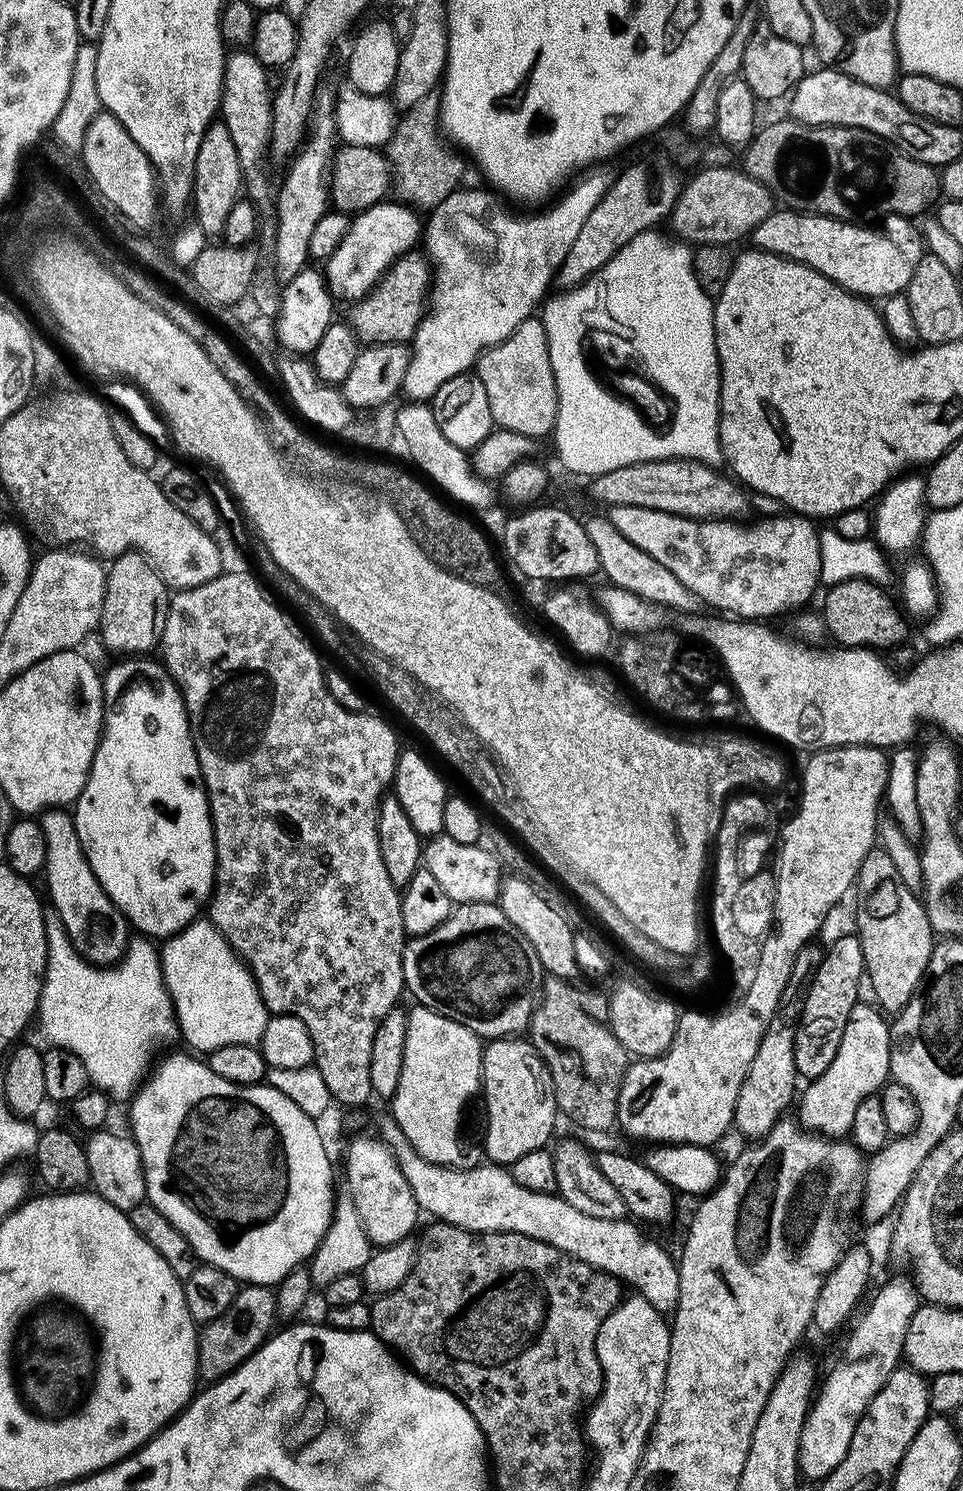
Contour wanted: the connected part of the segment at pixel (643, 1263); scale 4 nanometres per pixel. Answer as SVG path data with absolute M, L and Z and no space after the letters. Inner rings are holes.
M388 1114L380 1120L378 1135L394 1154L406 1182L410 1182L410 1190L421 1213L428 1215L429 1212L437 1221L471 1232L513 1232L538 1238L538 1242L546 1242L566 1254L577 1256L581 1265L597 1273L633 1284L636 1287L633 1289L661 1314L675 1313L680 1297L677 1261L662 1245L647 1240L631 1219L590 1218L590 1214L574 1210L574 1206L559 1194L518 1186L507 1167L495 1168L489 1162L481 1163L479 1168L444 1168L441 1164L432 1164L416 1153L398 1122Z

